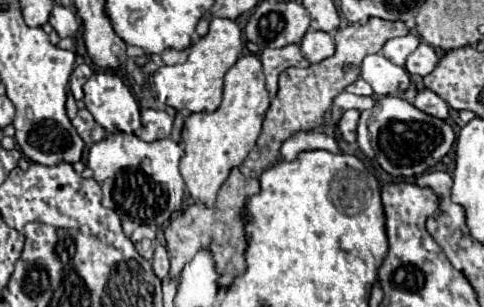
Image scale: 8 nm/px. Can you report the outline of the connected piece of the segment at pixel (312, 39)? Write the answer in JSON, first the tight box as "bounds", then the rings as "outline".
{"bounds":[301,29,335,63],"outline":[[[311,29],[301,41],[301,51],[309,63],[319,63],[335,53],[335,43],[329,33]]]}

